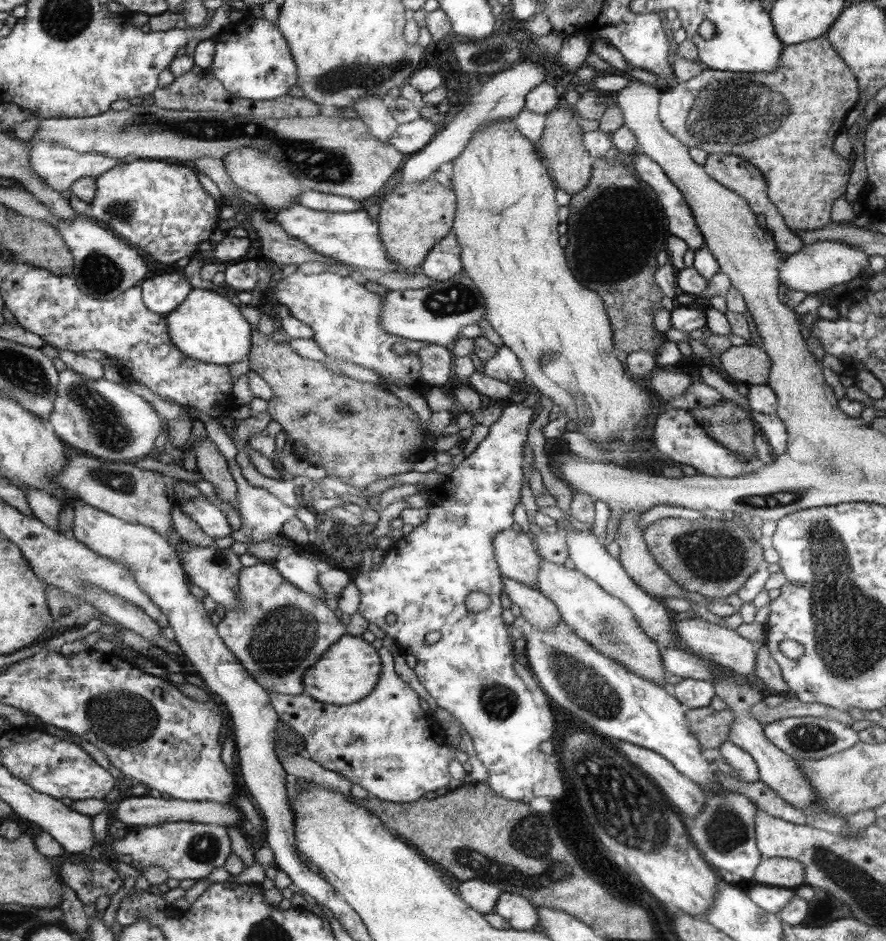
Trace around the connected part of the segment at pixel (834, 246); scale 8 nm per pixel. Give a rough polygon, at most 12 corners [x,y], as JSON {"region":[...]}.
{"region":[[825,240],[804,244],[780,269],[782,286],[809,294],[847,284],[869,256]]}

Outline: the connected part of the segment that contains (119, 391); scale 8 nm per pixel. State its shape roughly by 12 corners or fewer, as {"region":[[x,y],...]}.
{"region":[[64,365],[47,424],[116,463],[154,450],[155,406]]}

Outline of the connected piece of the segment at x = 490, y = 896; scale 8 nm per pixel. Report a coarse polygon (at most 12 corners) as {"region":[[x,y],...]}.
{"region":[[476,879],[460,882],[460,896],[488,914],[498,906],[498,885]]}

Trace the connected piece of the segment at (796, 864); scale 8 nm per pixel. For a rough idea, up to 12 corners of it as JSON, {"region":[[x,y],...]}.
{"region":[[764,857],[752,880],[796,890],[806,884],[800,860]]}

